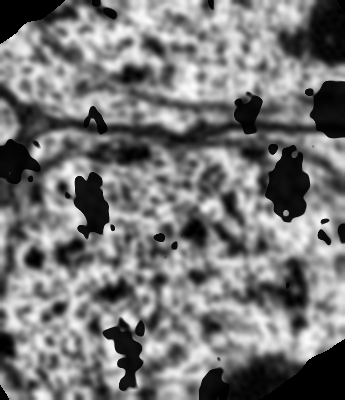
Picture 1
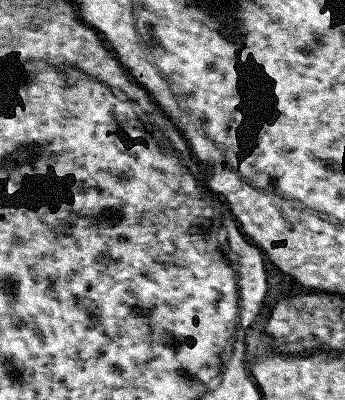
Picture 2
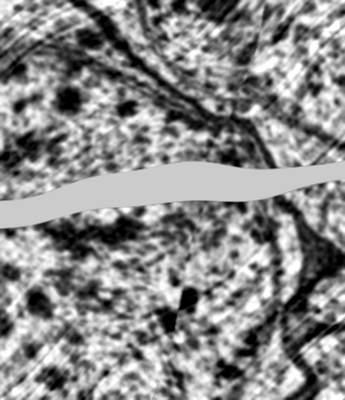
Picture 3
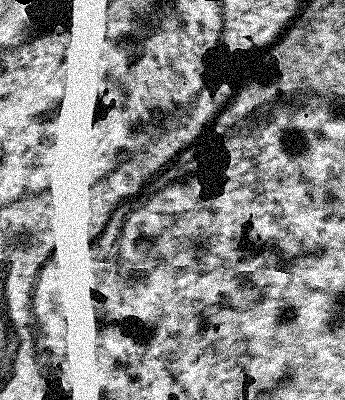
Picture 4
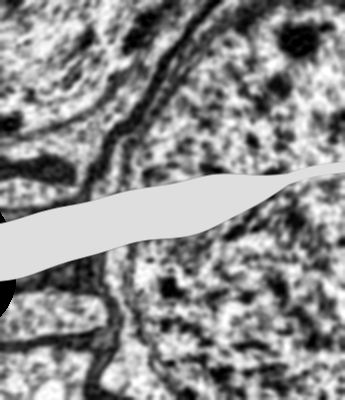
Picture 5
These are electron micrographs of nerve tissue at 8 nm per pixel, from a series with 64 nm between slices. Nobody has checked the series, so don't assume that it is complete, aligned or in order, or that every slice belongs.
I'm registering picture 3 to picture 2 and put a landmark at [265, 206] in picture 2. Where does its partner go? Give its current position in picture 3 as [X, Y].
[290, 139]

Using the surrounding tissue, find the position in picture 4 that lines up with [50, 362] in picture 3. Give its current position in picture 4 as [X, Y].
[271, 366]

